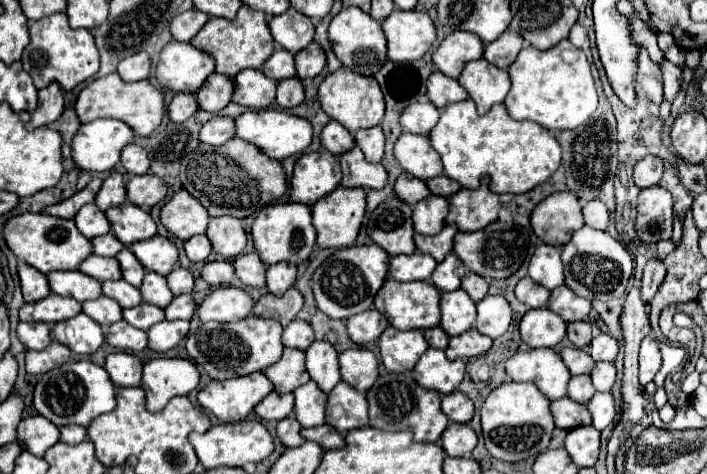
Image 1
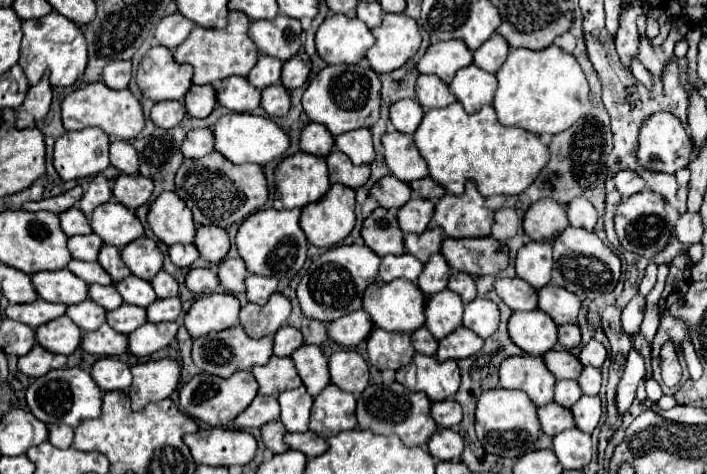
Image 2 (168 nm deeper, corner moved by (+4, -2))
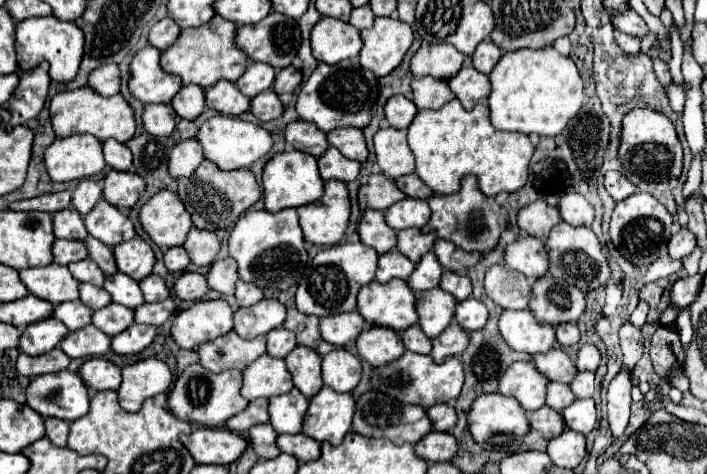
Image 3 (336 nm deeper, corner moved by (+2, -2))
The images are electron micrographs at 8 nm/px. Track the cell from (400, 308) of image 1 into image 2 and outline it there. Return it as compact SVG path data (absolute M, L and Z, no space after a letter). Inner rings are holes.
M397 279L397 281L391 281L391 283L375 281L373 285L369 285L369 289L365 289L363 309L371 315L373 325L381 327L385 331L413 333L415 329L423 327L423 323L425 323L425 315L423 315L425 295L421 293L421 289L417 289L415 283L411 283L407 279Z

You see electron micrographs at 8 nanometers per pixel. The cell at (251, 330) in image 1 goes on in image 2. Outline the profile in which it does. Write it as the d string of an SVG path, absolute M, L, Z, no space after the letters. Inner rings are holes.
M237 323L225 331L213 331L203 337L197 337L193 341L193 363L211 375L219 377L229 377L239 369L251 369L253 365L265 365L273 355L273 337L261 337L261 339L251 339L243 327Z

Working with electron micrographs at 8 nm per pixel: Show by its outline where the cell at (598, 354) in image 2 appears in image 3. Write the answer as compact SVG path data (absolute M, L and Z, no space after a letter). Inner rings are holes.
M587 343L579 349L577 361L575 361L579 371L595 371L599 363L601 363L601 351L593 343Z

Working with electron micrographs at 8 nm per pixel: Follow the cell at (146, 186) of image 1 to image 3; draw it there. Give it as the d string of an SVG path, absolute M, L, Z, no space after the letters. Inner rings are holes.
M109 171L105 177L103 199L115 207L131 209L145 191L145 181L133 171Z

